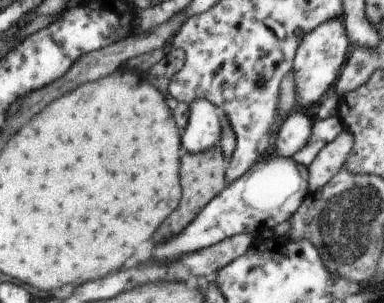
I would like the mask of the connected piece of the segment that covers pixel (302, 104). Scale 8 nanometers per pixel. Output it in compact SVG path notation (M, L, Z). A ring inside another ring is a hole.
M333 18L324 21L317 28L313 28L296 49L295 60L292 64L294 71L294 90L297 109L305 111L315 101L321 99L321 95L335 83L340 69L345 63L351 43L348 41L347 30L344 28L343 19Z

